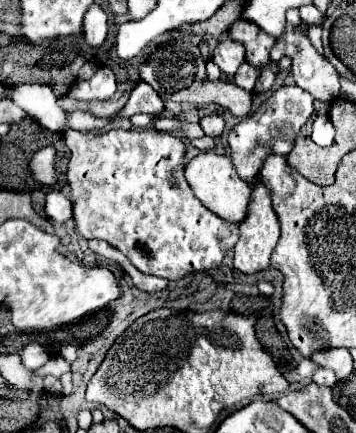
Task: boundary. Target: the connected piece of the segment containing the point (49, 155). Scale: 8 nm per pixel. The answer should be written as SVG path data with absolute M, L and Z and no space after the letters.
M44 147L40 149L32 161L30 161L30 169L36 181L44 183L44 185L54 185L56 183L56 171L54 171L54 149L52 147Z

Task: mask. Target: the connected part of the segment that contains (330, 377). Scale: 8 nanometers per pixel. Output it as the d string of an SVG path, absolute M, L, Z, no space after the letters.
M318 369L312 379L314 379L316 385L324 385L324 387L334 387L336 385L336 375L330 369Z

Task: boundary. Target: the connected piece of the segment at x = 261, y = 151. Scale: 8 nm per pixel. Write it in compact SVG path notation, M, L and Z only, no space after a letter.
M282 85L268 99L264 99L262 105L254 113L250 113L246 119L242 119L230 131L232 161L234 161L234 167L236 167L238 175L244 181L254 183L264 159L270 153L288 155L292 151L292 145L294 145L294 139L296 139L298 131L308 121L312 111L314 111L312 95L304 93L304 89L300 89L298 85Z

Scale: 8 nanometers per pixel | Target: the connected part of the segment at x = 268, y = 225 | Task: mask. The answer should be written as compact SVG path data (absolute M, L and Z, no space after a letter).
M256 183L254 193L252 193L252 203L248 209L248 217L244 219L244 225L240 225L240 239L234 245L234 267L246 275L268 269L270 267L270 255L278 243L278 237L280 237L280 225L278 225L274 209L272 209L270 193L264 185Z

